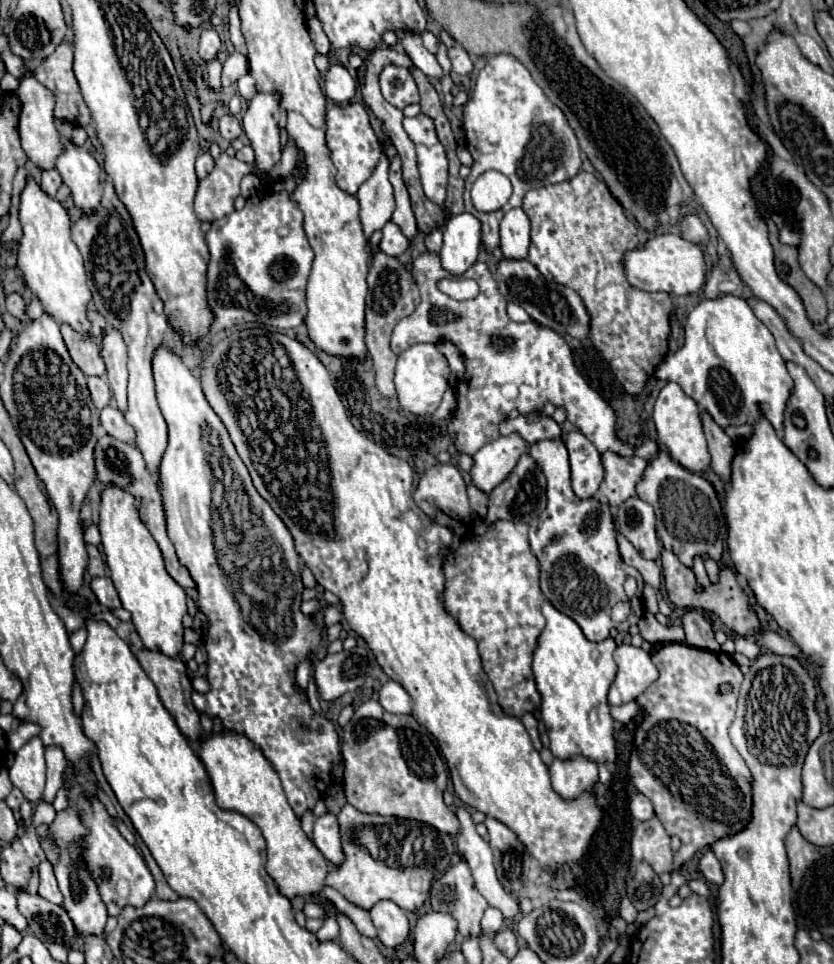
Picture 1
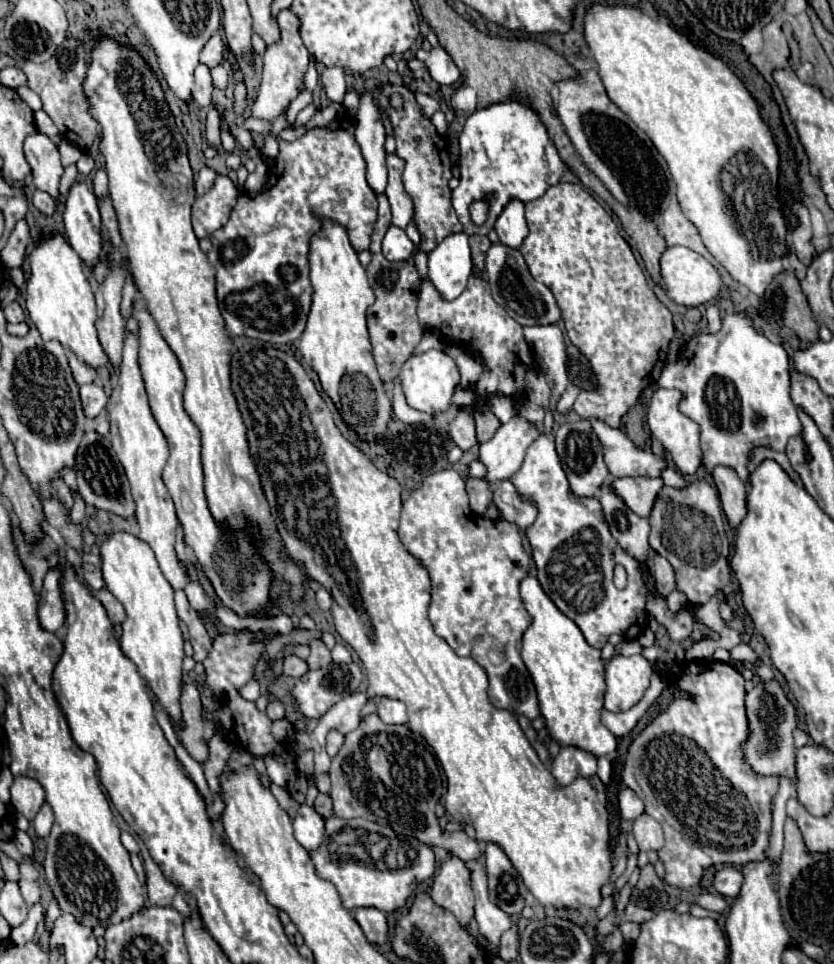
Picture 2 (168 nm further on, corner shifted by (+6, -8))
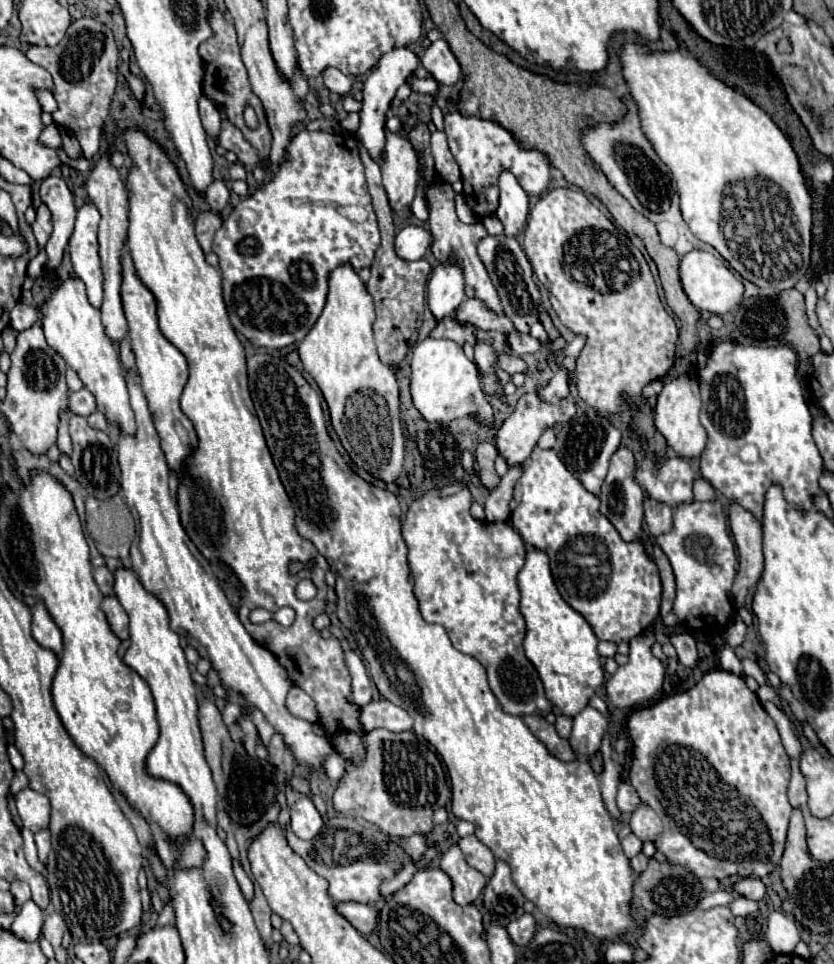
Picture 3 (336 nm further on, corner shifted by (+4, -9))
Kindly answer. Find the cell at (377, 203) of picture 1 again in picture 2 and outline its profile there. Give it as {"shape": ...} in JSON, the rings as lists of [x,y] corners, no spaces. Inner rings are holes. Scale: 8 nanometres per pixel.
{"shape":[[[370,92],[360,94],[360,108],[354,116],[354,136],[362,148],[364,160],[368,164],[366,180],[376,194],[382,194],[386,188],[386,152],[384,152],[384,122],[378,106],[372,100]]]}

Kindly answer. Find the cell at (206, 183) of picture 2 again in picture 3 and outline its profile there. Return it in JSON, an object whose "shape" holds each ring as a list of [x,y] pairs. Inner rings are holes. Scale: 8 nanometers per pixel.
{"shape":[[[214,179],[208,189],[206,189],[206,201],[208,205],[214,209],[214,211],[224,211],[226,205],[228,205],[228,199],[230,199],[230,193],[224,185],[222,179]]]}

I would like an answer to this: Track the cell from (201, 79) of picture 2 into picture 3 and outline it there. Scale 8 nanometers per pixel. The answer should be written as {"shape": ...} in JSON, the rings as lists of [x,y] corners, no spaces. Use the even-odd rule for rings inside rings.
{"shape":[[[200,95],[198,105],[200,105],[200,117],[202,117],[202,125],[204,125],[206,133],[216,137],[220,131],[220,115],[218,115],[216,105],[206,95]]]}

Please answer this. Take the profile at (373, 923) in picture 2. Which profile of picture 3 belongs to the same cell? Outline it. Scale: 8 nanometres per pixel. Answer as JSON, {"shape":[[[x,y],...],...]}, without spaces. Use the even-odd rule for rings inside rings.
{"shape":[[[340,903],[336,907],[362,935],[370,935],[376,931],[378,925],[378,915],[370,905],[362,905],[362,903]]]}

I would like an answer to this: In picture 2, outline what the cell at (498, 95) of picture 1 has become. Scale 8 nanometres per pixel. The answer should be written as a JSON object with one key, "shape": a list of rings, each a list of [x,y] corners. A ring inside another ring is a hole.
{"shape":[[[500,102],[492,104],[488,108],[476,110],[470,114],[462,126],[462,132],[458,136],[460,140],[460,186],[452,192],[452,204],[458,214],[460,224],[464,226],[466,234],[488,234],[494,228],[496,218],[500,216],[502,208],[512,200],[518,198],[522,202],[530,202],[540,198],[548,190],[548,166],[544,158],[544,146],[550,142],[548,132],[544,124],[540,122],[538,114],[524,102]],[[476,200],[486,200],[488,202],[488,218],[482,226],[476,226],[470,220],[470,204]]]}

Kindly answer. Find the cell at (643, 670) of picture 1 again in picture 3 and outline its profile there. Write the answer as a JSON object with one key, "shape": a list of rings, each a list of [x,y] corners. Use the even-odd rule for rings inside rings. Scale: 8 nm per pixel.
{"shape":[[[644,631],[642,635],[638,635],[636,639],[630,641],[630,659],[626,665],[620,665],[618,671],[608,679],[606,683],[606,697],[608,701],[618,707],[618,709],[626,709],[626,707],[634,707],[646,699],[650,699],[664,681],[664,667],[662,663],[652,655],[650,645],[654,643],[654,635],[652,631]]]}

